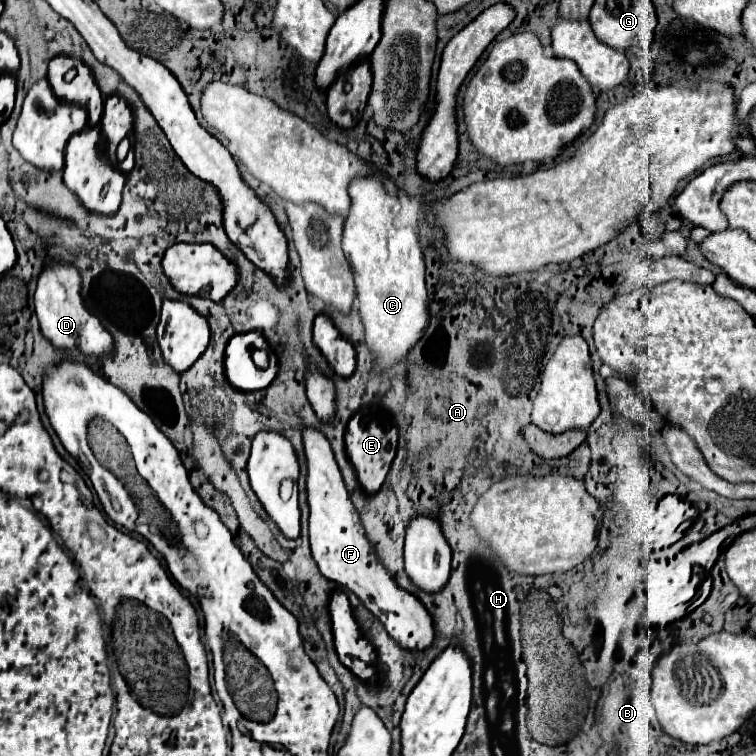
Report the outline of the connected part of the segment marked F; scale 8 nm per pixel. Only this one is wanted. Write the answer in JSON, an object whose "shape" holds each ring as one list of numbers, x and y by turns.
{"shape":[[313,428,303,430,307,456,307,500,309,500,309,538,311,552,321,574,343,588,355,592,361,602,381,620,389,636,407,650,423,650,433,642,433,620,417,596,399,588,391,572,377,558,359,514,349,500,341,472,333,458,327,438]]}

